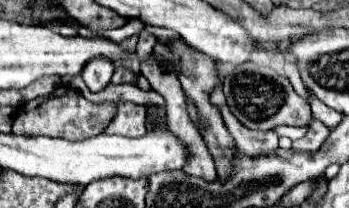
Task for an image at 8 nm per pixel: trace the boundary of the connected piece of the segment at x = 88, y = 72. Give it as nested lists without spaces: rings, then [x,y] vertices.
[[[97,58],[97,60],[89,62],[89,66],[85,66],[81,76],[83,76],[83,80],[91,92],[101,92],[109,84],[113,70],[115,70],[113,64],[101,62],[101,58]]]

